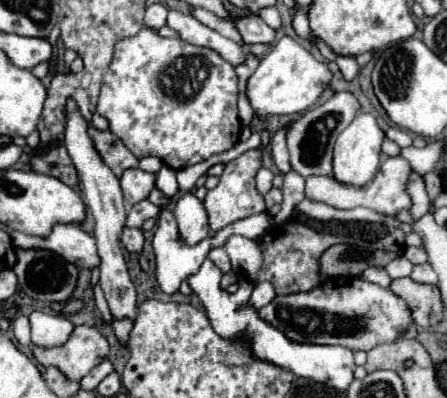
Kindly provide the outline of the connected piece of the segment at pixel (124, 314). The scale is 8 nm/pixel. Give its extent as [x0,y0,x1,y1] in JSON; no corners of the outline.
[66,101,136,319]

